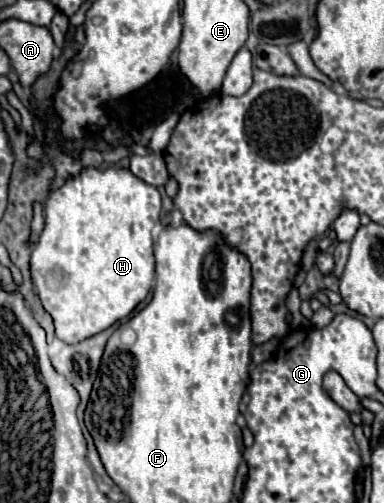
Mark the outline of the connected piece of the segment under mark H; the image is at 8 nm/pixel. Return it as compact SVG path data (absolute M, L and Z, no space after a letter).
M88 168L54 190L44 204L44 230L30 252L30 274L42 308L54 320L56 336L66 344L82 342L126 318L150 292L154 278L152 228L160 220L160 194L130 170Z

